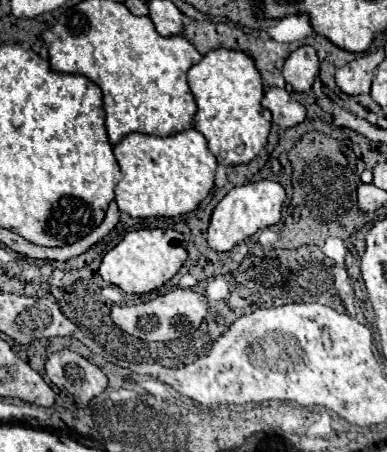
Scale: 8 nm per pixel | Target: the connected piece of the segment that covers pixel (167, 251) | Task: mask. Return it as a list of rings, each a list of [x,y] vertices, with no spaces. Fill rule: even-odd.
[[[162,227],[140,229],[126,233],[126,237],[104,255],[100,275],[104,281],[118,285],[126,293],[148,293],[170,281],[186,259],[188,249],[184,247],[184,235],[180,231]]]

